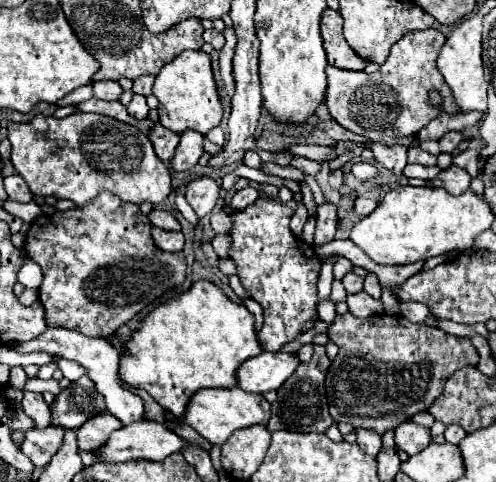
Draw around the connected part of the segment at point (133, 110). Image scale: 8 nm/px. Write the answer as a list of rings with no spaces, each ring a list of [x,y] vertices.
[[[136,95],[132,97],[132,101],[128,103],[128,113],[134,115],[136,119],[144,119],[148,117],[148,105],[146,105],[146,97],[144,95]]]

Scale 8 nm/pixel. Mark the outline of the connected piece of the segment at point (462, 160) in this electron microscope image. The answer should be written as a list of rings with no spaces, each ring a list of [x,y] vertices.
[[[466,149],[466,151],[458,153],[454,157],[454,165],[468,171],[470,177],[478,177],[478,151],[476,149]]]

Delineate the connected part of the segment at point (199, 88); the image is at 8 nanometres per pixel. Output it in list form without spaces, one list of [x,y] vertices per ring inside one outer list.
[[[182,51],[176,59],[162,67],[156,75],[154,95],[158,97],[158,115],[160,125],[174,133],[184,133],[186,129],[194,129],[198,133],[208,133],[222,119],[222,105],[218,99],[218,91],[212,77],[210,55],[204,51]]]

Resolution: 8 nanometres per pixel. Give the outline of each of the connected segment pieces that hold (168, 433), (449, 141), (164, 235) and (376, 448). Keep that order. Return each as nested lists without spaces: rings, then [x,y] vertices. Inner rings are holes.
[[[138,421],[114,431],[108,443],[100,451],[96,451],[96,455],[100,455],[108,463],[130,461],[130,459],[162,461],[172,453],[180,453],[188,445],[192,443],[176,435],[166,425],[152,421]]]
[[[450,131],[450,133],[446,133],[444,137],[440,137],[440,149],[442,149],[444,153],[452,153],[452,151],[458,147],[458,143],[464,139],[464,137],[466,137],[464,133]]]
[[[152,227],[152,239],[154,239],[156,247],[160,247],[162,251],[182,251],[182,247],[184,247],[184,235],[182,233],[162,231],[158,227]]]
[[[356,431],[356,437],[358,437],[358,447],[366,453],[366,455],[372,455],[372,457],[376,457],[378,453],[380,453],[380,449],[382,449],[382,437],[378,435],[378,433],[374,433],[374,431]]]

